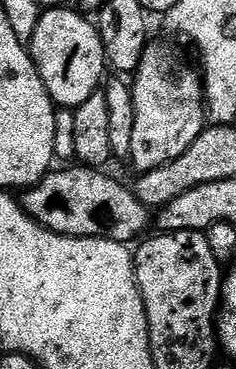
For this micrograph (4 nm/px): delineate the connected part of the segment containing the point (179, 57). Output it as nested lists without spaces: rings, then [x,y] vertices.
[[[152,40],[141,55],[141,63],[133,74],[133,147],[130,164],[136,165],[139,173],[148,173],[181,155],[201,135],[205,128],[205,98],[203,96],[203,74],[187,62],[187,57],[175,45],[167,41]]]

